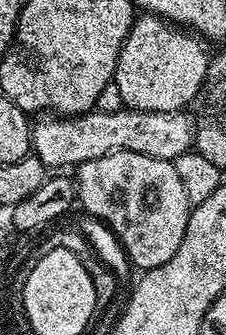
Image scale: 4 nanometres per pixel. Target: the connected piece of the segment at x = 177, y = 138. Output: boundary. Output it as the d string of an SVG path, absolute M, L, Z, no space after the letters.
M128 107L121 108L116 114L97 110L84 112L81 116L42 114L32 124L32 152L50 170L70 170L92 158L119 150L132 150L136 154L174 162L178 156L195 147L196 123L190 114L186 110L145 112Z

